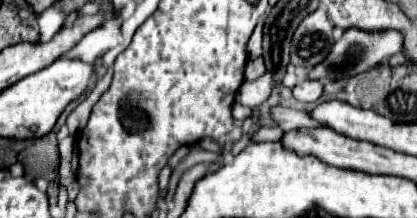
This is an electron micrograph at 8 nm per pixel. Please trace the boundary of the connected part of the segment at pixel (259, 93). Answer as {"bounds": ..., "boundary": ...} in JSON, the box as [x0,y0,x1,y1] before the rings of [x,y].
{"bounds":[236,71,272,107],"boundary":[[[268,71],[264,77],[256,81],[244,81],[236,99],[246,107],[256,107],[268,99],[270,91],[272,91],[272,73]]]}

